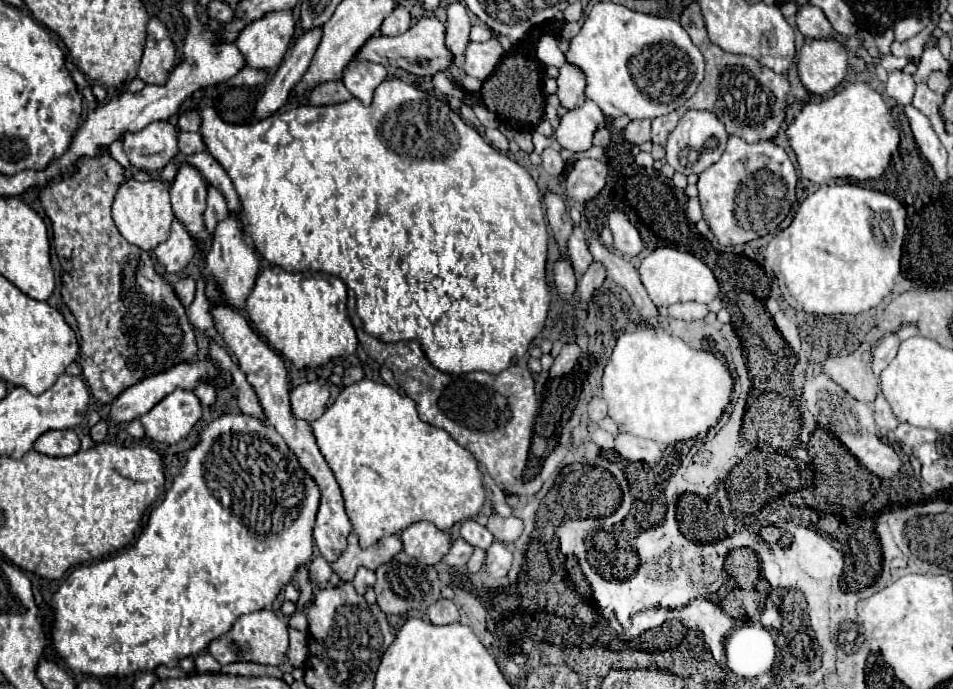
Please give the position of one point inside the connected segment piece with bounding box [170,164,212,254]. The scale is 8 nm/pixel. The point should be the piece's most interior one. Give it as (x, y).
(188, 191)

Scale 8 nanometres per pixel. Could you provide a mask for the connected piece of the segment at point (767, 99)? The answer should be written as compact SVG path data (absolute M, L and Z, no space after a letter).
M692 2L680 16L680 24L684 26L684 30L690 34L692 42L700 48L700 52L704 54L706 60L706 78L702 80L702 84L698 86L698 90L694 92L692 98L688 98L680 108L676 108L674 112L654 118L652 120L652 142L664 146L668 134L676 128L678 120L684 116L686 110L712 110L720 116L720 120L724 122L728 134L732 136L740 136L746 142L758 142L758 140L770 140L776 136L780 122L784 120L784 110L786 110L786 94L790 90L790 84L786 80L784 74L776 74L770 68L762 66L760 62L756 62L752 56L736 56L730 52L724 52L722 48L714 46L708 40L706 28L704 28L704 20L700 14L700 6L696 2Z

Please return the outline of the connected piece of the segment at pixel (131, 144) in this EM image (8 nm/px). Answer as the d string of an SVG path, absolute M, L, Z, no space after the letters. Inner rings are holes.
M152 122L136 134L126 134L122 144L130 164L150 174L158 174L178 154L176 128L170 122Z

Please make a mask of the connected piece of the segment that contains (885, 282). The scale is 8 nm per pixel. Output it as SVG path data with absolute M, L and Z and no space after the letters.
M828 184L810 194L800 204L792 224L772 238L766 248L766 262L770 264L780 290L790 294L800 310L820 316L858 314L876 308L892 292L894 280L900 274L904 234L906 208L898 198L856 184Z

